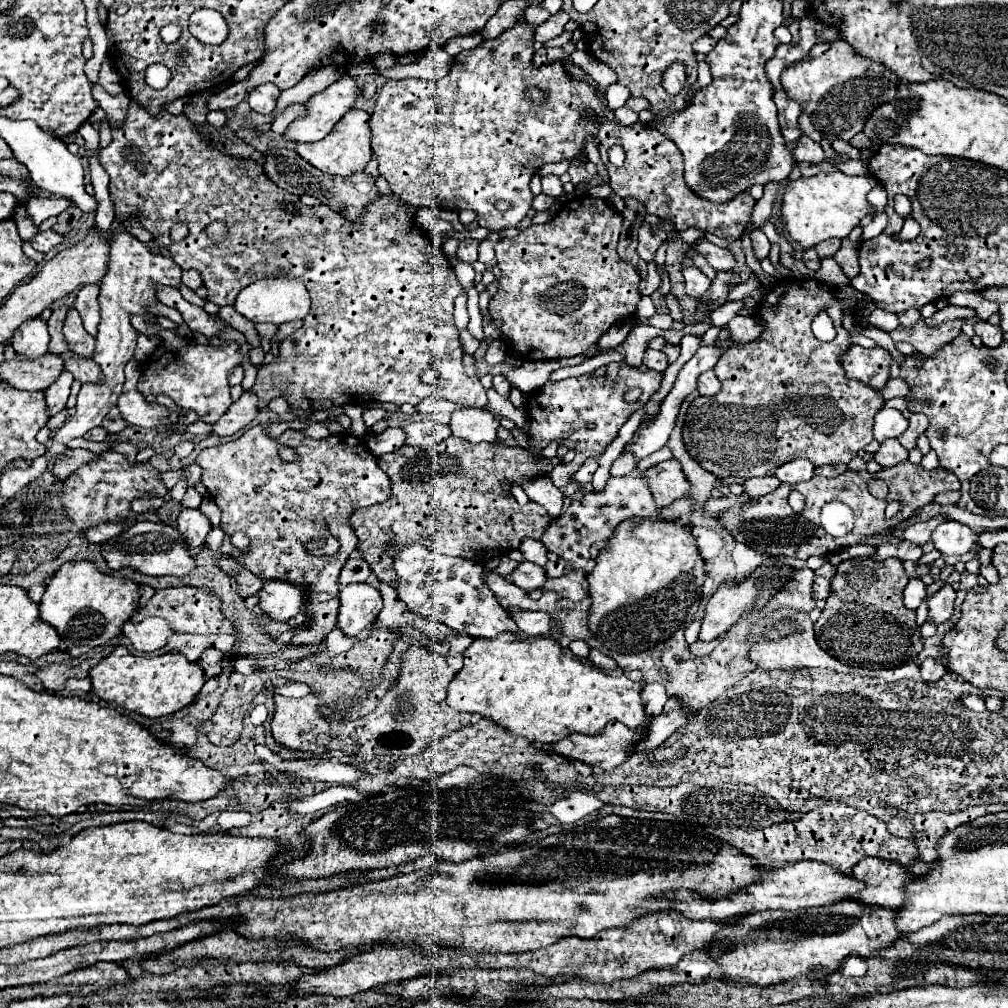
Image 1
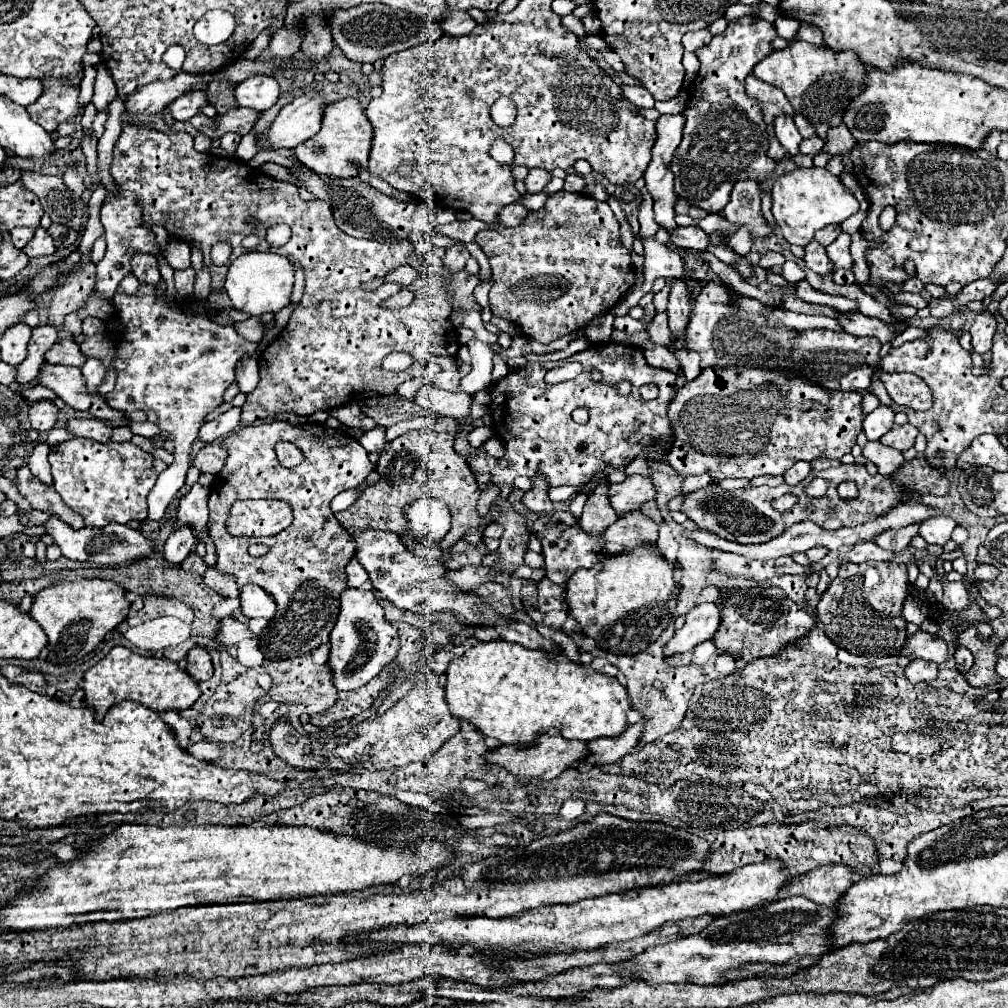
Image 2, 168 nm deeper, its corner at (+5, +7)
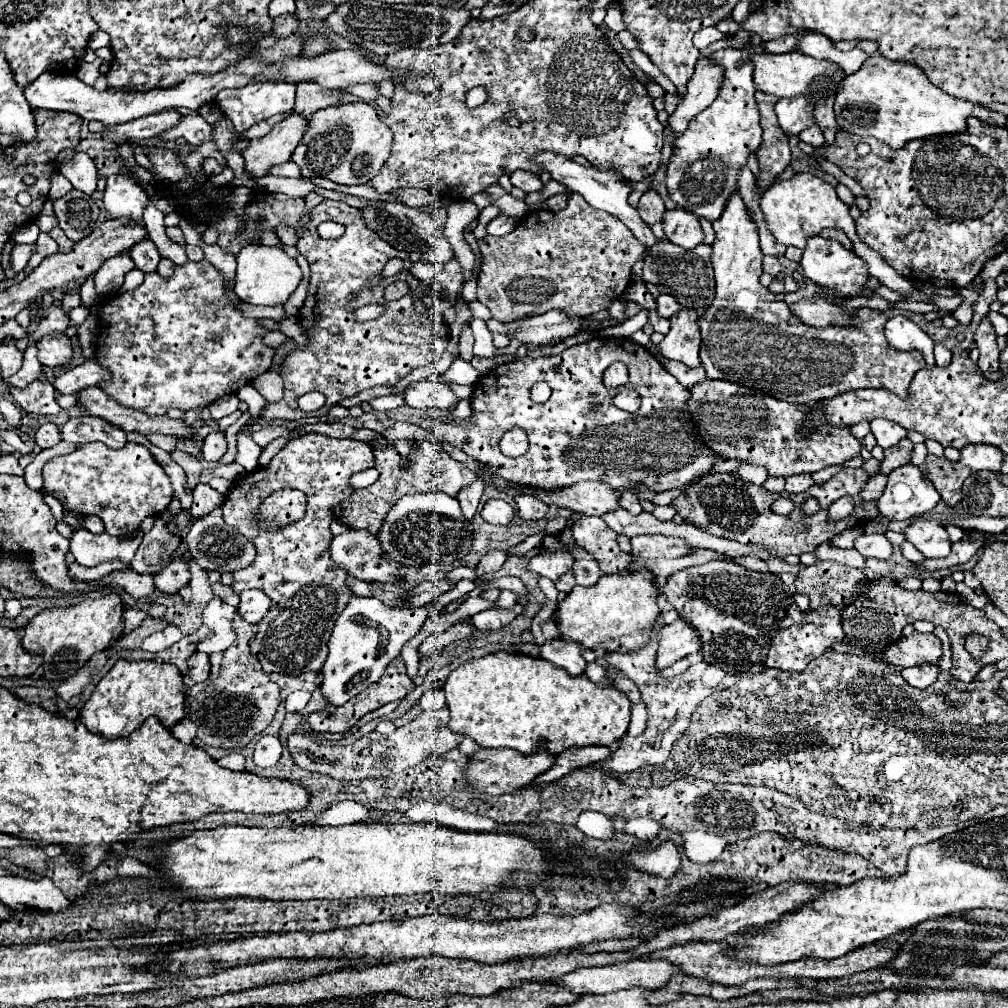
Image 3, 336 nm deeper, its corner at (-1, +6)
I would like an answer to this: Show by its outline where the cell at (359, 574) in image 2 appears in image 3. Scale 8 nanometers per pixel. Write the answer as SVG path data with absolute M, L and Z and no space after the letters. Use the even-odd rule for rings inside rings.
M348 576L348 586L350 586L350 590L356 594L356 596L372 596L372 592L370 592L370 584L368 582L364 582L364 580L356 580L356 578L352 578L352 576Z

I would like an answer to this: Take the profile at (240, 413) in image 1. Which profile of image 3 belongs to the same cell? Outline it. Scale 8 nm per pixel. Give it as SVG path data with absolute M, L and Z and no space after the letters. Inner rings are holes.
M212 430L202 444L202 458L208 462L218 462L226 454L224 430Z

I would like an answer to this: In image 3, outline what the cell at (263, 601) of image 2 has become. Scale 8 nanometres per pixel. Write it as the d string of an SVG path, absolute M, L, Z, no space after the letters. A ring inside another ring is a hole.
M244 590L240 594L238 612L248 624L258 624L270 606L272 606L272 600L268 600L268 594L260 590Z

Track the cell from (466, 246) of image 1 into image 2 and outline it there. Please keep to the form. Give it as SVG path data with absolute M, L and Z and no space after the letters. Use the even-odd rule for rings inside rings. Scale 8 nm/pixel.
M452 245L452 247L446 249L446 255L442 257L442 263L450 273L458 273L458 271L464 269L464 263L468 259L470 259L470 253L462 245Z

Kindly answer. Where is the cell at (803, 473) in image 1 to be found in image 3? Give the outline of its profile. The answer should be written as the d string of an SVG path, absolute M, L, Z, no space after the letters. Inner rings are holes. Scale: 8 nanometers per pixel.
M796 474L786 478L786 490L788 492L806 492L814 484L812 474Z

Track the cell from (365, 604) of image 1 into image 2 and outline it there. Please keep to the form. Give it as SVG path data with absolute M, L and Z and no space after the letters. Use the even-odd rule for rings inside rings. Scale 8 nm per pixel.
M346 589L340 597L340 615L334 629L330 631L330 659L328 667L332 671L332 683L338 691L352 691L366 685L378 671L390 663L400 649L398 629L386 621L384 607L372 591Z

